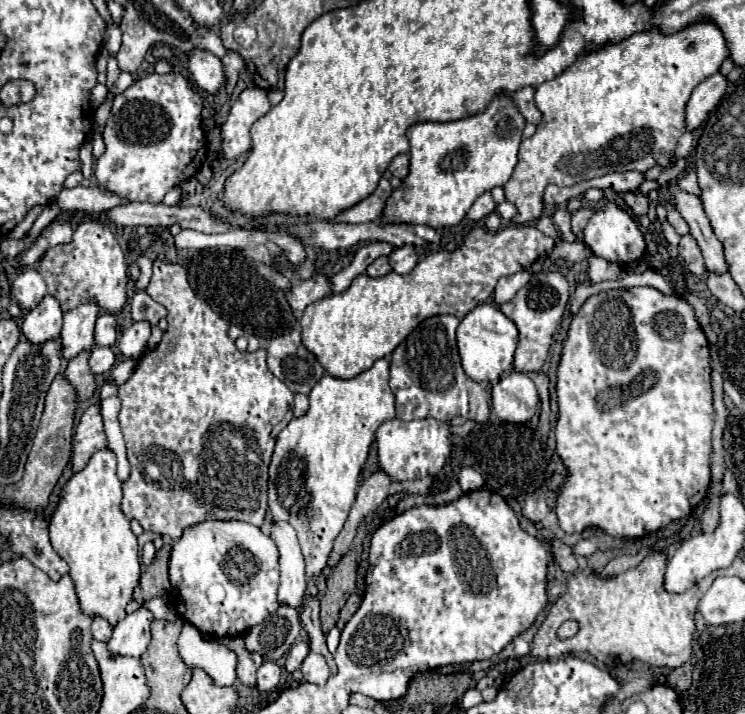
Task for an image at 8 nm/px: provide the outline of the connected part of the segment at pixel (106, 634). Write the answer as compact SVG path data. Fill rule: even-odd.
M100 616L94 618L92 622L92 636L98 641L108 642L113 632L112 626L108 622L104 622Z

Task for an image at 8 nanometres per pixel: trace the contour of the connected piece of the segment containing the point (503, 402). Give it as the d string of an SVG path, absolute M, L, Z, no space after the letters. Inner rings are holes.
M512 372L492 388L492 410L504 422L522 424L536 414L538 392L526 372Z

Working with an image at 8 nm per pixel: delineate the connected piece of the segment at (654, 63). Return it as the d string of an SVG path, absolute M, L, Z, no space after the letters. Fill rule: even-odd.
M712 22L692 24L672 36L664 36L654 28L650 32L632 34L618 44L610 44L606 46L606 50L596 50L580 56L560 76L536 86L534 102L536 108L542 112L542 122L536 126L534 136L522 140L518 164L512 172L512 178L502 186L506 200L516 206L516 216L512 218L512 222L518 226L536 224L544 210L544 190L550 184L574 186L582 180L590 180L594 176L604 176L610 172L646 172L656 164L668 168L670 154L674 152L678 138L686 132L684 104L688 102L688 96L702 80L716 74L726 58L728 46L722 32Z

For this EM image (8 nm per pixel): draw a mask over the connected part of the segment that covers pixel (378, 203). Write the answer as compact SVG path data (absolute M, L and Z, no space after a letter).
M386 178L380 180L378 188L366 196L364 200L360 200L358 204L354 204L352 208L342 210L338 216L334 216L330 222L348 222L348 224L364 224L364 222L376 222L380 218L380 212L386 204L386 198L390 196L392 186Z

